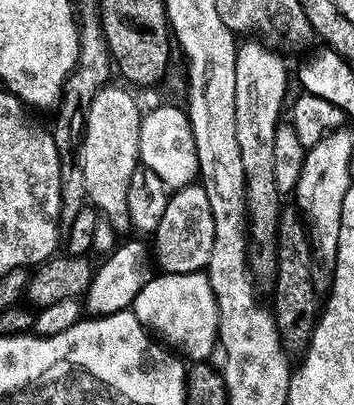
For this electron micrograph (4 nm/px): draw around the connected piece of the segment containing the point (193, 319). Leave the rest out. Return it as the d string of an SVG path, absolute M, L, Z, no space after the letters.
M205 272L154 275L136 295L132 312L151 334L157 335L171 350L194 363L207 360L218 340L218 304Z

